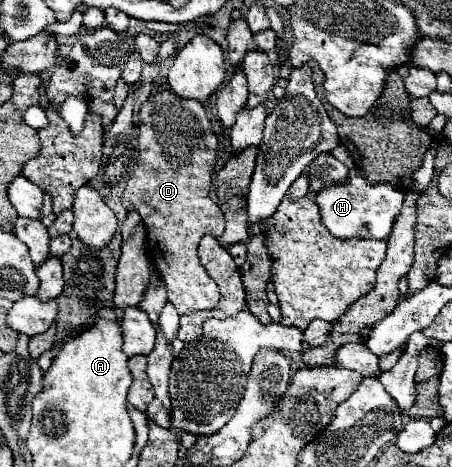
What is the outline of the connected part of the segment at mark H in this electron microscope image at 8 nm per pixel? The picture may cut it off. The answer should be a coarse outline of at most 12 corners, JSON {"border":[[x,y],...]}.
{"border":[[356,167],[316,193],[338,239],[394,225],[404,191],[370,185]]}

